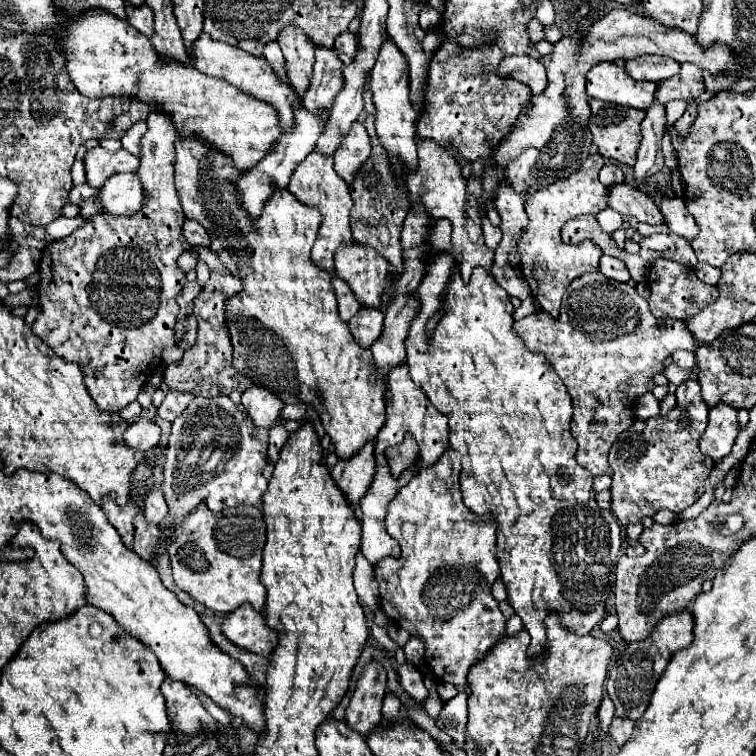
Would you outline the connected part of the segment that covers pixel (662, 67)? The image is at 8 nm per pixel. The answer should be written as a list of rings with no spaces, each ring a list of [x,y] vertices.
[[[639,56],[633,60],[627,60],[625,66],[627,74],[635,80],[651,80],[651,82],[661,82],[667,80],[675,74],[679,74],[681,64],[675,62],[673,58],[655,58],[655,56]]]

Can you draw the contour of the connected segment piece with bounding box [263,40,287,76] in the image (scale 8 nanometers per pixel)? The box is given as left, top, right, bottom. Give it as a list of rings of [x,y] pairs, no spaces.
[[[267,42],[265,46],[263,46],[263,56],[271,62],[271,66],[275,68],[275,72],[277,74],[283,74],[283,76],[287,76],[287,72],[285,72],[285,58],[283,58],[283,54],[281,54],[281,48],[279,48],[279,44],[277,42]]]

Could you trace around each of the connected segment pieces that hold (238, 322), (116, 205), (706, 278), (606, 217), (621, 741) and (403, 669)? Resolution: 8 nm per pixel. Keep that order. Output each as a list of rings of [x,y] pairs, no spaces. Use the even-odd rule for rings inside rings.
[[[201,138],[177,140],[175,152],[175,186],[185,218],[197,220],[207,230],[209,238],[213,238],[209,252],[213,252],[227,270],[235,270],[235,276],[243,282],[243,290],[227,298],[225,304],[225,322],[233,344],[233,368],[245,374],[253,384],[277,394],[285,404],[299,400],[313,404],[313,408],[321,412],[321,422],[335,444],[337,456],[353,456],[365,442],[375,440],[377,430],[381,430],[385,422],[383,392],[387,382],[375,374],[371,352],[353,340],[347,322],[339,318],[331,274],[311,260],[311,246],[321,222],[319,210],[315,206],[303,206],[287,188],[277,188],[265,202],[261,216],[251,222],[243,212],[239,190],[235,190],[235,180],[243,172],[235,168],[227,154]]]
[[[113,174],[95,196],[103,204],[103,212],[111,216],[133,216],[141,210],[143,190],[137,174]]]
[[[699,262],[699,264],[695,266],[695,274],[697,274],[697,278],[699,278],[701,282],[715,286],[717,280],[719,280],[719,276],[721,276],[721,270],[715,268],[715,266],[707,266],[707,264],[701,264],[701,262]]]
[[[605,208],[605,210],[601,210],[599,214],[595,214],[595,218],[597,218],[597,222],[599,222],[599,226],[603,228],[603,232],[607,232],[607,234],[613,234],[617,228],[619,228],[619,214],[615,214],[611,208]]]
[[[613,718],[611,726],[609,726],[609,734],[611,738],[619,744],[619,746],[625,746],[633,734],[633,722],[627,720],[627,718]]]
[[[405,662],[397,668],[399,672],[399,680],[401,680],[401,686],[405,688],[405,692],[415,698],[417,702],[423,702],[427,698],[427,688],[423,686],[423,676],[421,672],[411,664],[411,662]]]

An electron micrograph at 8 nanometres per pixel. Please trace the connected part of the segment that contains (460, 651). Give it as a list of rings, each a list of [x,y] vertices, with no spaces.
[[[449,448],[435,466],[421,470],[393,498],[387,512],[387,530],[391,530],[401,544],[401,556],[379,562],[379,566],[375,566],[375,578],[379,582],[383,612],[409,634],[423,636],[427,660],[435,676],[441,682],[465,688],[469,666],[505,636],[505,616],[491,594],[491,586],[499,578],[499,562],[493,552],[497,520],[491,514],[477,516],[463,504],[459,490],[460,471],[461,454]]]

